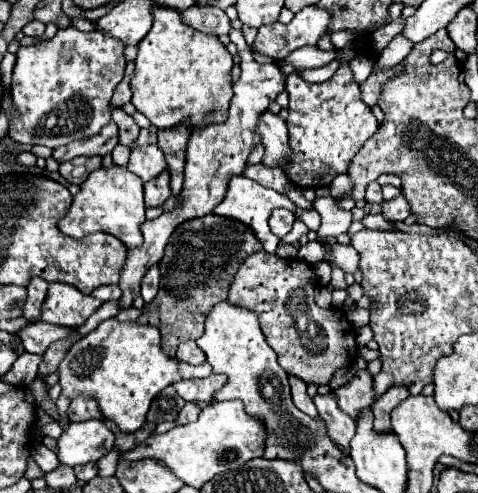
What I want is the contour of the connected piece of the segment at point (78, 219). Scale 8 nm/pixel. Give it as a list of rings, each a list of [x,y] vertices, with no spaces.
[[[99,168],[93,170],[87,180],[81,184],[79,194],[73,196],[73,204],[67,216],[59,222],[61,232],[67,236],[79,238],[89,232],[109,232],[119,238],[129,250],[143,244],[141,224],[145,222],[145,204],[143,204],[143,182],[139,176],[133,176],[127,168]]]

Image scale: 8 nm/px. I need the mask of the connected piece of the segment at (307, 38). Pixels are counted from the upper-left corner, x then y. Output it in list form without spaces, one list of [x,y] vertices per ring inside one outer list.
[[[305,6],[285,26],[281,22],[259,28],[253,48],[273,60],[285,58],[289,52],[303,46],[317,46],[319,38],[329,34],[329,12],[321,6]]]

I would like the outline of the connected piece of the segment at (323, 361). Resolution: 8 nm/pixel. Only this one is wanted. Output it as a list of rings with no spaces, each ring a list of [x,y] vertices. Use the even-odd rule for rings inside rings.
[[[261,250],[239,266],[227,302],[257,312],[267,344],[277,352],[279,364],[289,376],[297,376],[305,384],[321,386],[331,384],[341,366],[353,364],[353,358],[357,358],[357,344],[353,326],[345,318],[343,310],[319,308],[315,304],[315,286],[317,276],[309,264],[297,258],[269,256]]]

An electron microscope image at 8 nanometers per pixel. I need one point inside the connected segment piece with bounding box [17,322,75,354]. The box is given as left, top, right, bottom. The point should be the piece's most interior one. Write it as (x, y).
(36, 338)

